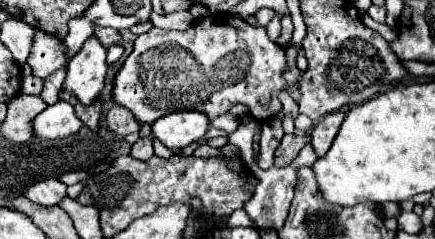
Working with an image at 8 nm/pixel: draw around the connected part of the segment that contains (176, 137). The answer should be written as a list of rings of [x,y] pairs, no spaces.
[[[174,112],[156,120],[156,124],[152,124],[152,134],[166,148],[178,150],[196,140],[202,140],[208,124],[210,120],[200,112]]]

